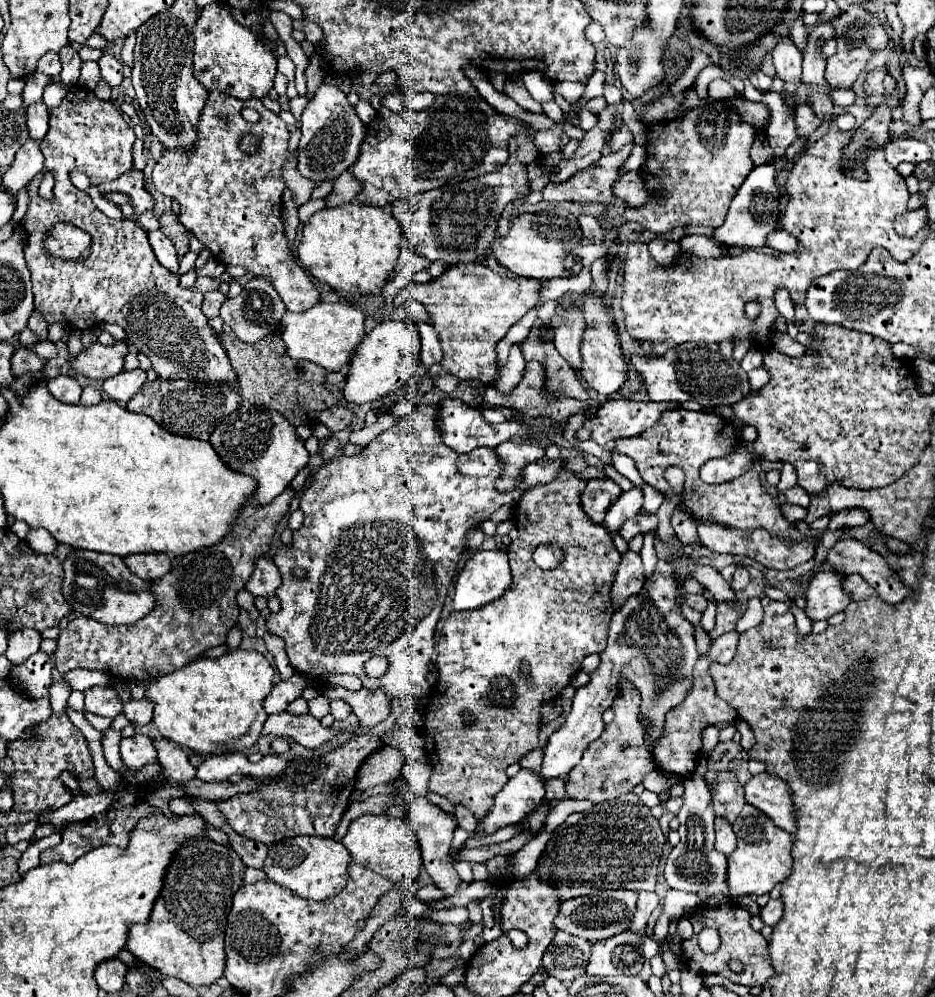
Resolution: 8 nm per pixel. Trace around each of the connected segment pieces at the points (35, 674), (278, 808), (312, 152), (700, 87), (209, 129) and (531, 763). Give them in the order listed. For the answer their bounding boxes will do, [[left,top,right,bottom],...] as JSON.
[[10,651,52,701],[216,735,380,845],[298,75,366,185],[696,65,728,100],[152,91,318,311],[518,747,544,773]]

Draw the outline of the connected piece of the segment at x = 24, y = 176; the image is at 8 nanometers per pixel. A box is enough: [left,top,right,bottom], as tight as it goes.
[2,139,44,195]

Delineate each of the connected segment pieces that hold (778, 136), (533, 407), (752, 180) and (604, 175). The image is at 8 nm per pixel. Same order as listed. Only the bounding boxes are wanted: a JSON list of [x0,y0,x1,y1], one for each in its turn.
[[762,93,798,157],[482,361,598,421],[712,163,782,249],[542,145,632,209]]

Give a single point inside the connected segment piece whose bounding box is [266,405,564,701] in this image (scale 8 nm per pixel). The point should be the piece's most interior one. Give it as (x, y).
(383, 530)

